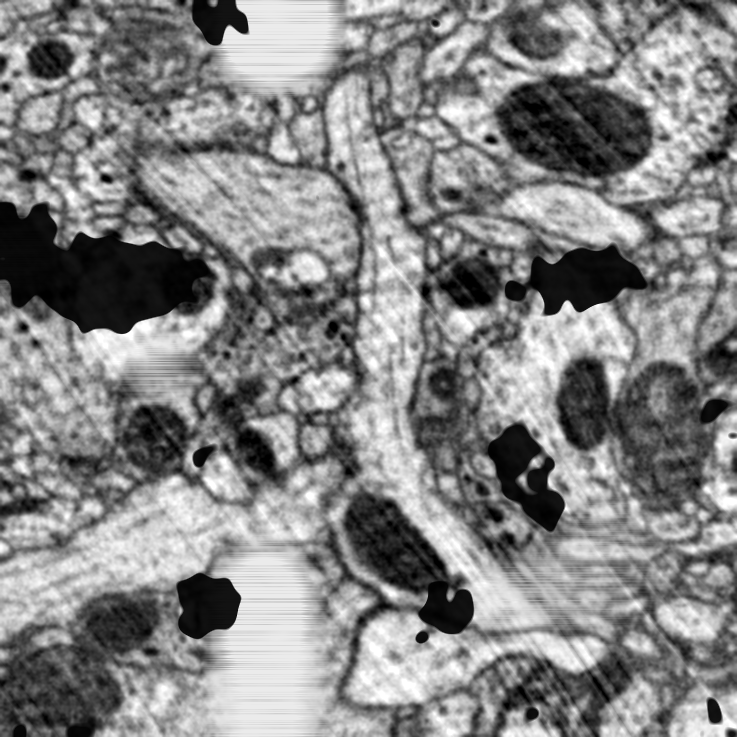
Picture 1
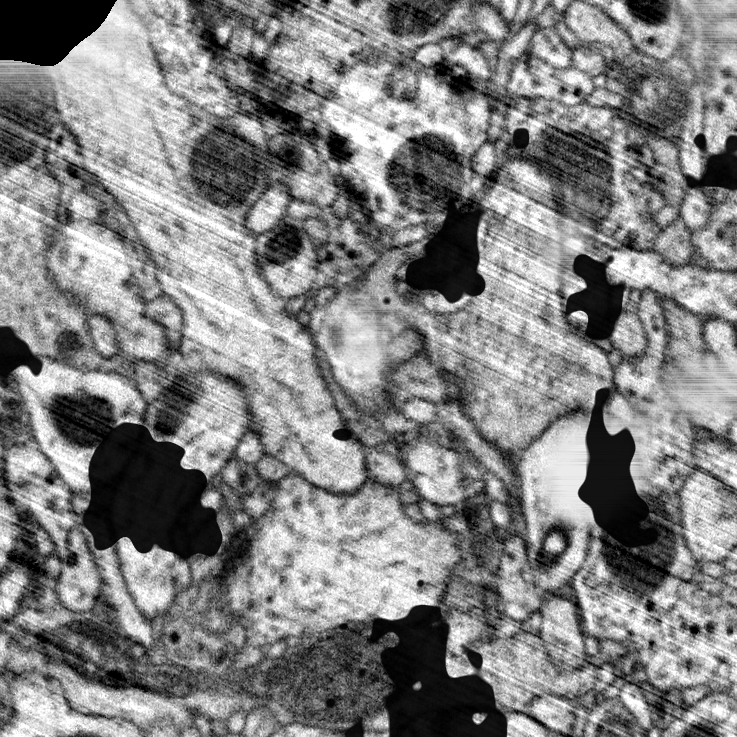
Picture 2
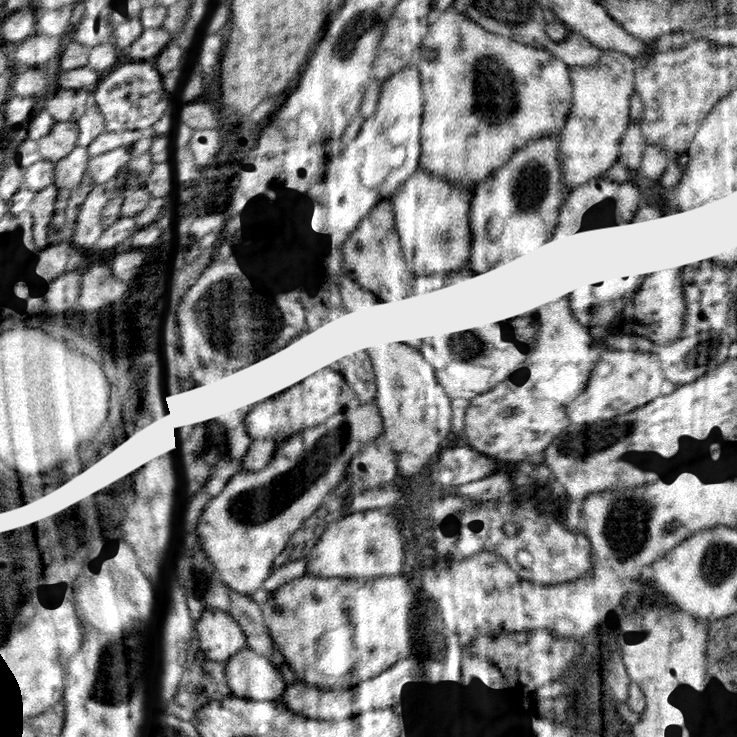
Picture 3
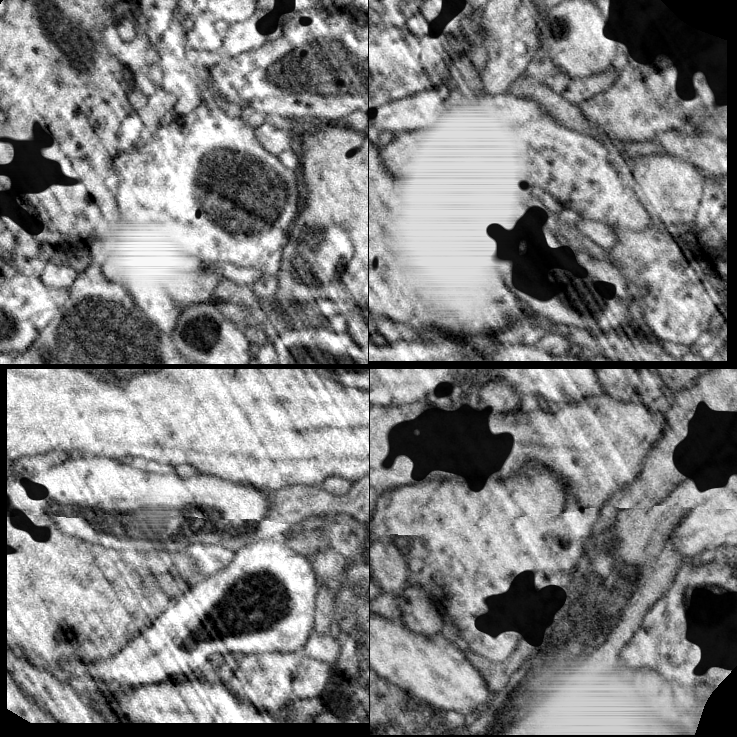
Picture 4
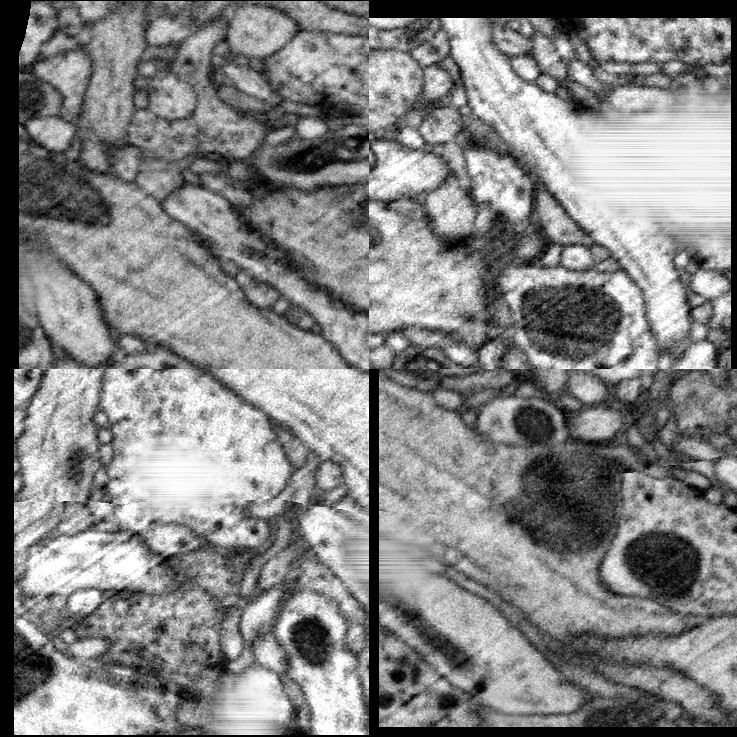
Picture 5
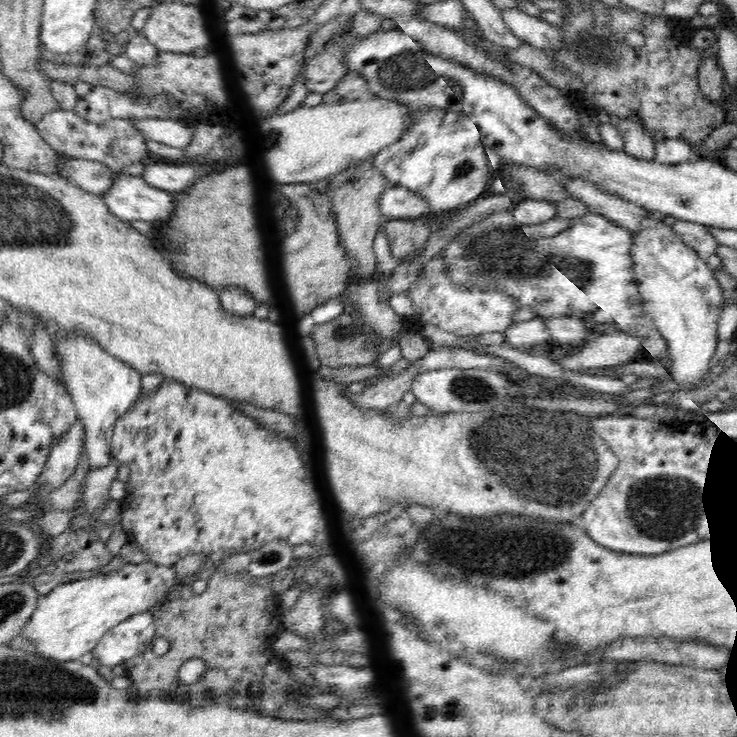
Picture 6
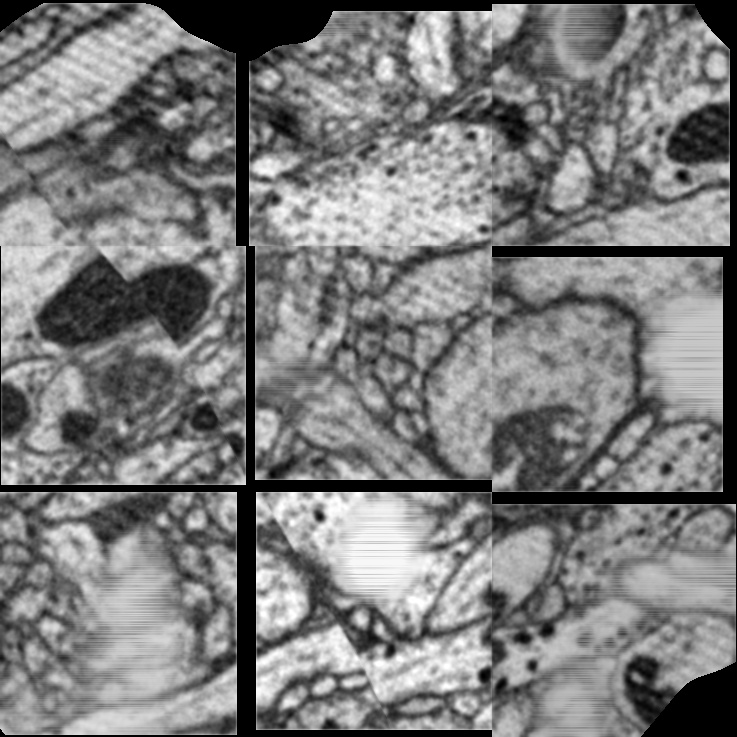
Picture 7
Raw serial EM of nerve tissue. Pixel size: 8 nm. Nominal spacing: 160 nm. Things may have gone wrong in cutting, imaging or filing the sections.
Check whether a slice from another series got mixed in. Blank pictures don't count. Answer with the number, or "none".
3

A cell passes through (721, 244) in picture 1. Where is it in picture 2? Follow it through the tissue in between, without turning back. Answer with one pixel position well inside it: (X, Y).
(556, 714)

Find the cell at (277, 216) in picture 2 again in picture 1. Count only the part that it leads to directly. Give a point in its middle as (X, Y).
(217, 473)

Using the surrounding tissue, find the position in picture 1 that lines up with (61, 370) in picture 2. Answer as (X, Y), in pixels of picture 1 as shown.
(339, 680)

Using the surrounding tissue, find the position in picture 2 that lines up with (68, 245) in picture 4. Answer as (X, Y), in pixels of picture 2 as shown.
(285, 74)

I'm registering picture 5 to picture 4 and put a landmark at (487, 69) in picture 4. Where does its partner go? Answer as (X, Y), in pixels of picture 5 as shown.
(453, 68)

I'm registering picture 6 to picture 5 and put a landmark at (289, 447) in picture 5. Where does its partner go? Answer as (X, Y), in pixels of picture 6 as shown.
(287, 443)

